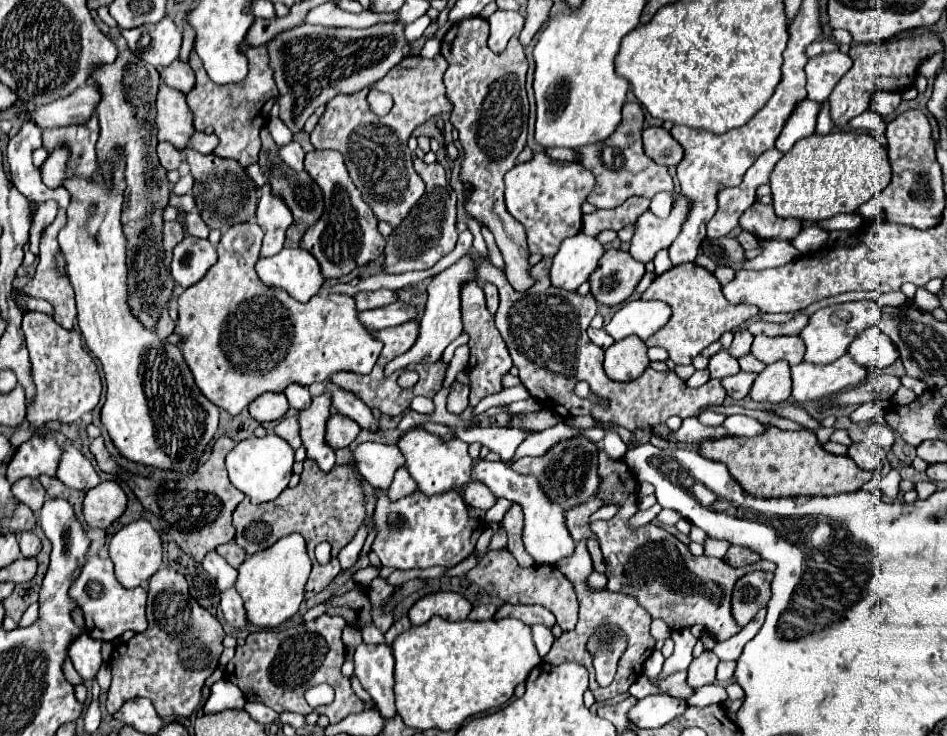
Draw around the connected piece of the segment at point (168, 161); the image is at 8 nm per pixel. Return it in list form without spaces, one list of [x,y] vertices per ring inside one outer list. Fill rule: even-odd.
[[[159,143],[157,145],[157,155],[159,155],[159,161],[161,165],[171,171],[171,169],[179,169],[181,165],[181,153],[171,145],[171,143]]]

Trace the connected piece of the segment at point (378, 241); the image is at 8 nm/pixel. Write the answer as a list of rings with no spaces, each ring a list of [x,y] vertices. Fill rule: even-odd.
[[[313,149],[305,155],[305,171],[321,187],[325,195],[323,217],[307,229],[303,235],[301,247],[307,249],[321,265],[325,279],[339,279],[353,273],[355,269],[375,261],[385,247],[385,239],[377,231],[377,219],[371,213],[371,207],[361,199],[359,189],[353,185],[339,151]]]

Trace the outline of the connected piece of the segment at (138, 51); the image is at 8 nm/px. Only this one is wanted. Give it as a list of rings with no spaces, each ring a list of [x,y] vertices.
[[[169,19],[155,25],[141,25],[121,33],[131,49],[133,55],[141,55],[143,61],[151,63],[153,67],[167,67],[171,65],[181,49],[181,31]]]

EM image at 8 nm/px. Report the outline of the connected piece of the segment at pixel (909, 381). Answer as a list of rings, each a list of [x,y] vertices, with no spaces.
[[[907,375],[901,377],[900,379],[903,386],[910,388],[918,395],[923,394],[925,390],[929,389],[928,385],[922,380],[914,379]]]

